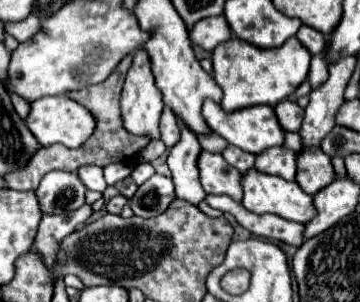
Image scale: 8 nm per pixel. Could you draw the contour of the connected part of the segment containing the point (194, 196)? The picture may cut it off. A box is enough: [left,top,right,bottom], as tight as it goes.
[168,124,206,206]

